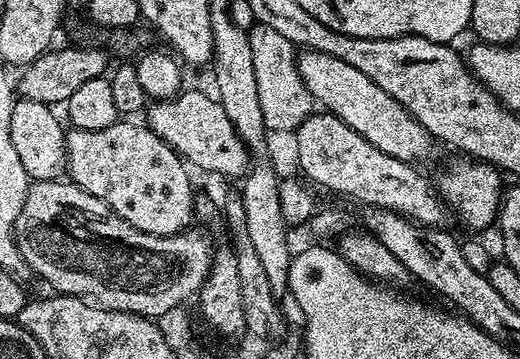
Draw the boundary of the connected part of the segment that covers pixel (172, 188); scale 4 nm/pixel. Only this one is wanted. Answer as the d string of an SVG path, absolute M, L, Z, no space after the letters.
M118 120L111 128L99 132L70 129L65 136L66 167L68 181L74 182L83 192L91 192L103 200L127 224L140 226L149 234L179 234L190 229L194 221L193 182L189 179L186 163L180 154L155 135L149 127L137 120Z

